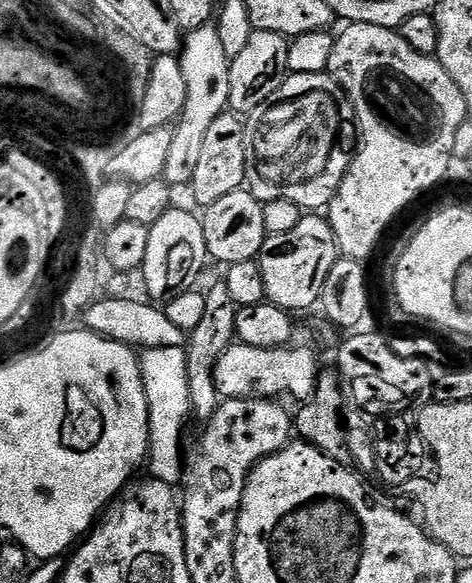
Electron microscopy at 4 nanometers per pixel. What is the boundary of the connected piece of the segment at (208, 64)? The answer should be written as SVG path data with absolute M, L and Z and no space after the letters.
M215 24L198 27L198 31L183 38L178 54L182 76L186 79L186 107L174 122L170 152L166 159L163 180L173 187L187 186L191 182L198 163L202 160L202 147L206 144L206 130L214 119L228 109L230 99L230 67L232 62L222 49Z

